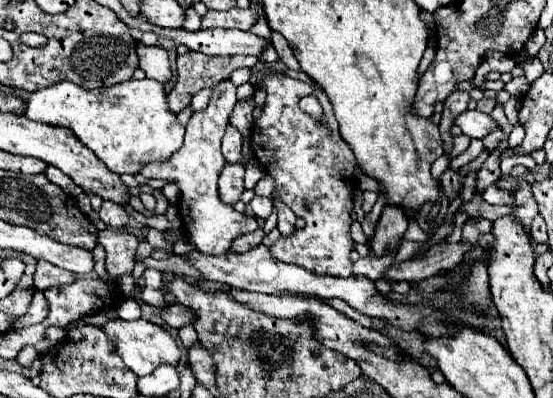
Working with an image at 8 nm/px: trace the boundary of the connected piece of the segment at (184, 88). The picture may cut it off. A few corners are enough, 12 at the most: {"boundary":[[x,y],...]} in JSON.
{"boundary":[[203,53],[177,57],[177,91],[167,105],[179,113],[191,97],[257,57]]}

